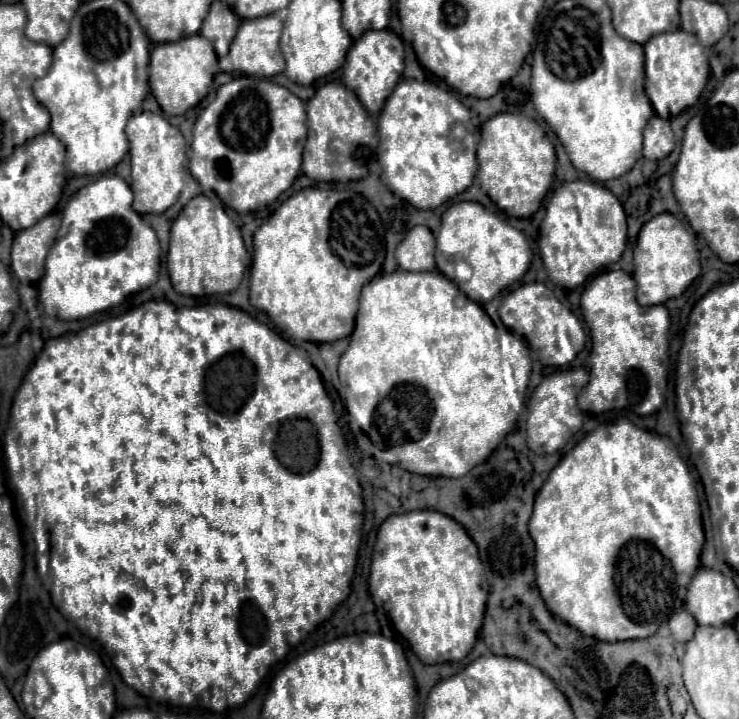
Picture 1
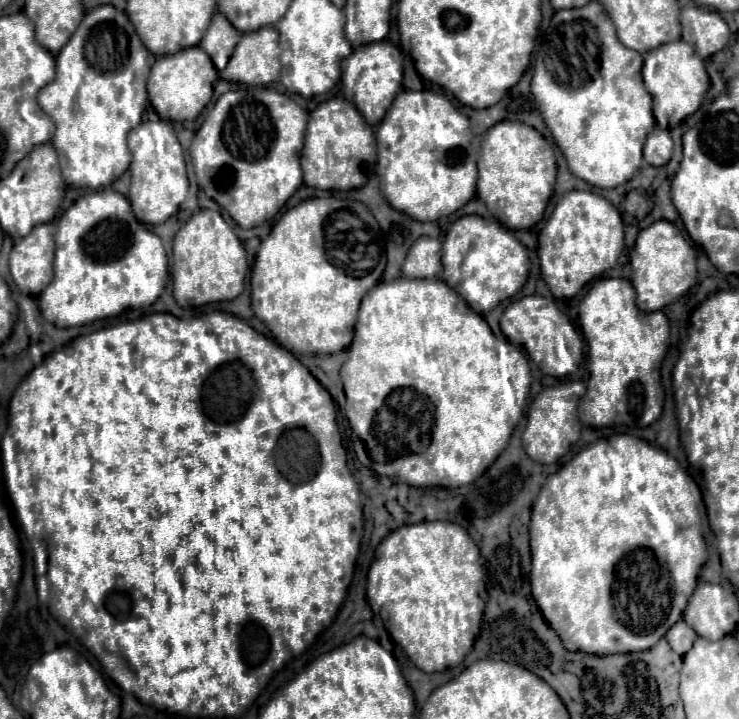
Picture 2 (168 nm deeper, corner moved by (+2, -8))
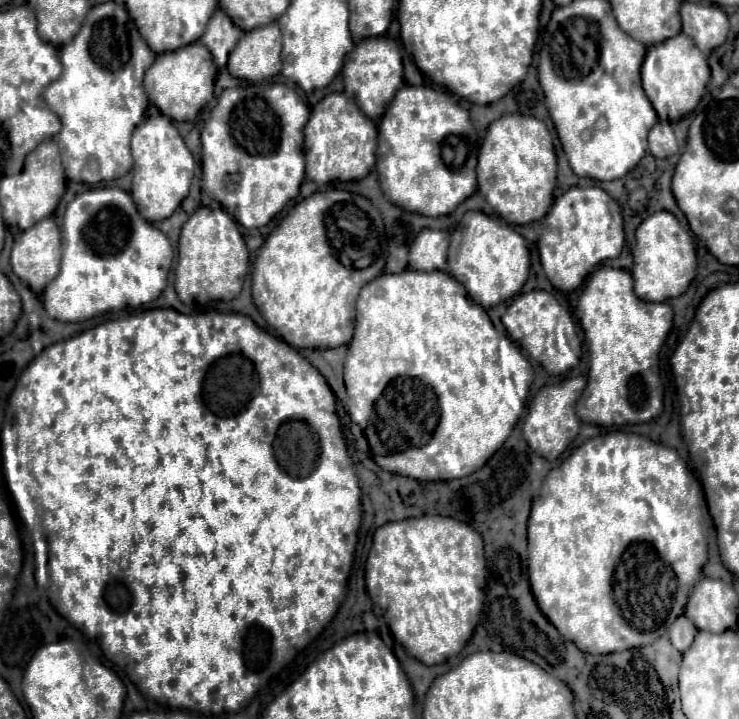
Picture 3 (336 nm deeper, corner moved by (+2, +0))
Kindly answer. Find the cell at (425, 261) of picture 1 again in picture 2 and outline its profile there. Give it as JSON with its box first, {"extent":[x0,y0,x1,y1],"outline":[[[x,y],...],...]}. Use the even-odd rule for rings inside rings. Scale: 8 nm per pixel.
{"extent":[403,236,441,278],"outline":[[[421,236],[409,248],[403,262],[403,276],[407,278],[435,278],[441,266],[441,242],[437,238]]]}

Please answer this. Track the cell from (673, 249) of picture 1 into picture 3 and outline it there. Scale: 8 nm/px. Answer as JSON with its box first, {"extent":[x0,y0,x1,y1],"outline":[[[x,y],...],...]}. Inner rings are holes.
{"extent":[631,212,697,302],"outline":[[[655,212],[643,220],[635,234],[635,244],[631,248],[633,255],[633,280],[635,294],[647,302],[665,302],[669,298],[681,296],[691,280],[695,278],[697,256],[691,234],[679,224],[671,212]]]}

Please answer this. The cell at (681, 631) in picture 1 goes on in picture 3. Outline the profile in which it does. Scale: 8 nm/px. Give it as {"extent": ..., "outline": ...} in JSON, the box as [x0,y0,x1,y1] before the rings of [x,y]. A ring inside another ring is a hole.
{"extent":[669,616,697,652],"outline":[[[679,616],[679,620],[675,620],[675,624],[671,624],[671,628],[669,628],[671,644],[679,652],[685,652],[693,644],[695,634],[697,634],[697,628],[695,628],[695,624],[691,624],[691,620],[687,620],[687,616]]]}

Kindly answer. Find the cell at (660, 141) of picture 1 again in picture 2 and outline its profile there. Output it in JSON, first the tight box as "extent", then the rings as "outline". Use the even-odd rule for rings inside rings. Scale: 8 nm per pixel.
{"extent":[643,128,673,166],"outline":[[[655,128],[643,148],[645,162],[649,162],[651,166],[665,166],[671,158],[671,152],[673,152],[673,140],[669,136],[669,130]]]}

